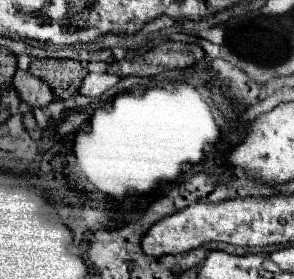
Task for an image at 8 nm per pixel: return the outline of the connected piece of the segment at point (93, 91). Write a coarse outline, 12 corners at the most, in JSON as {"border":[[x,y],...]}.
{"border":[[89,74],[79,94],[97,98],[119,82],[115,74]]}

